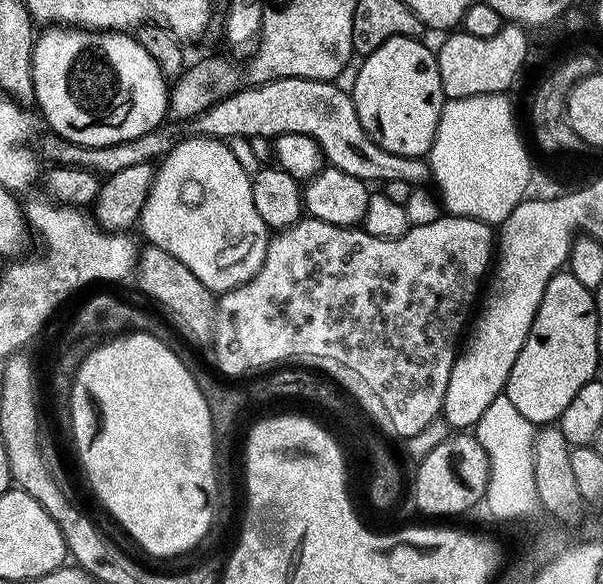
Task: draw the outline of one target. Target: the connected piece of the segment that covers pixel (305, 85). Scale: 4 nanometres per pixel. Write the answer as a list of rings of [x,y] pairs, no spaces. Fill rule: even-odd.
[[[278,78],[262,85],[250,85],[230,97],[223,96],[196,118],[179,122],[178,129],[183,138],[266,136],[275,139],[286,133],[302,133],[320,143],[324,158],[331,166],[359,180],[381,184],[402,180],[410,187],[427,184],[432,179],[429,160],[391,154],[378,146],[362,125],[351,94],[336,85],[331,80],[309,78]]]

